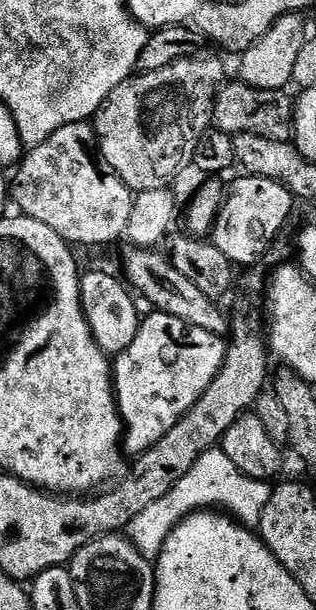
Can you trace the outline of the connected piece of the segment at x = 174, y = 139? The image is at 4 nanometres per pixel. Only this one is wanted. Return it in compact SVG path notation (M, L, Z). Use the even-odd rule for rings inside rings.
M205 52L168 64L168 68L130 77L112 91L92 119L101 161L137 193L169 187L170 181L193 163L196 140L211 129L214 102L227 78L225 64Z

